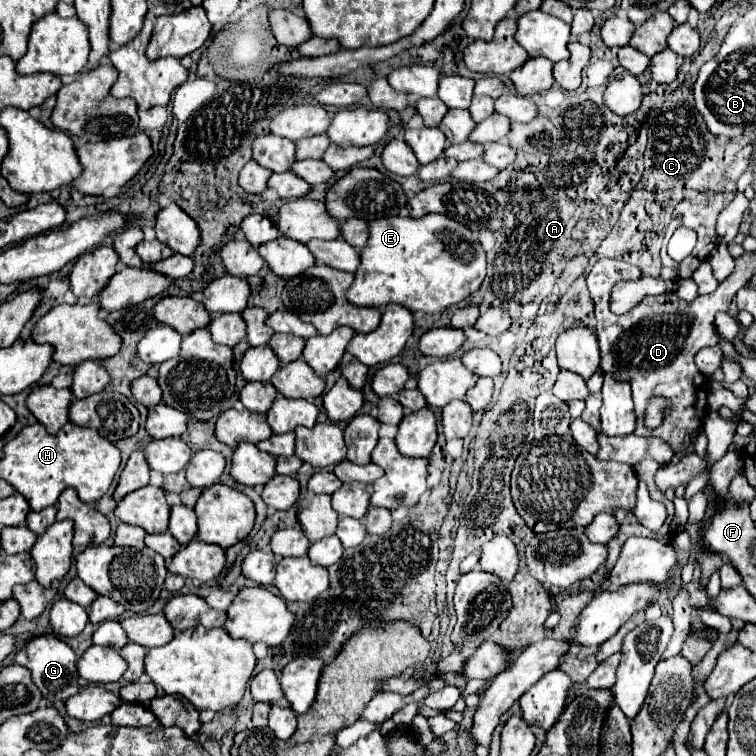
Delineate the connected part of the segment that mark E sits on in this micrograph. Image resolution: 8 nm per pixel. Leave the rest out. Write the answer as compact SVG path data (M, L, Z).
M427 213L427 215L419 217L419 219L415 219L415 217L379 217L379 219L369 221L369 239L367 239L365 247L359 251L359 257L361 257L361 263L359 263L359 267L357 267L357 271L355 271L355 281L351 283L351 287L349 287L349 291L347 291L349 303L359 305L359 307L385 307L385 305L389 305L389 303L399 303L399 305L403 305L405 309L413 311L413 313L415 313L415 311L441 313L441 311L445 311L447 307L451 307L451 305L455 305L455 303L467 299L471 293L475 293L475 291L481 287L483 279L485 279L485 253L483 253L479 241L475 239L475 235L473 235L465 225L461 225L461 223L457 223L455 219L451 219L451 217L447 217L447 215L441 215L441 213Z

